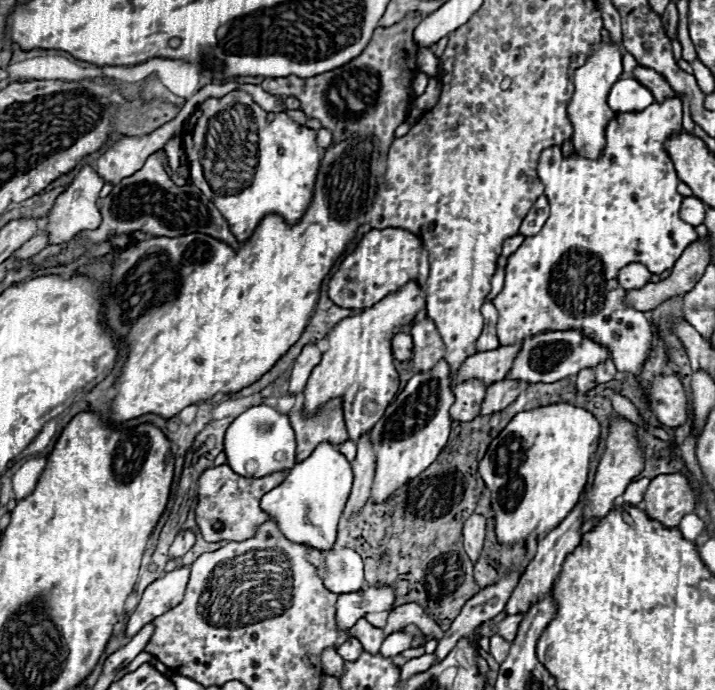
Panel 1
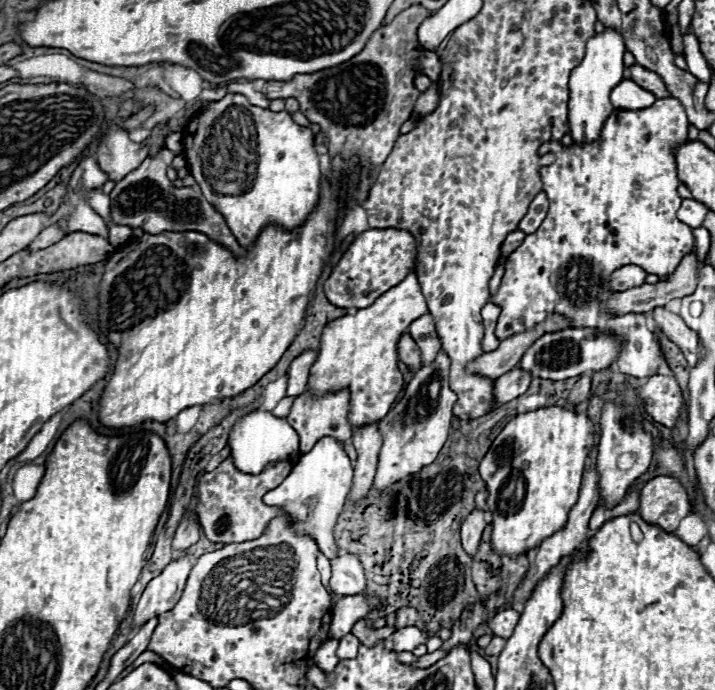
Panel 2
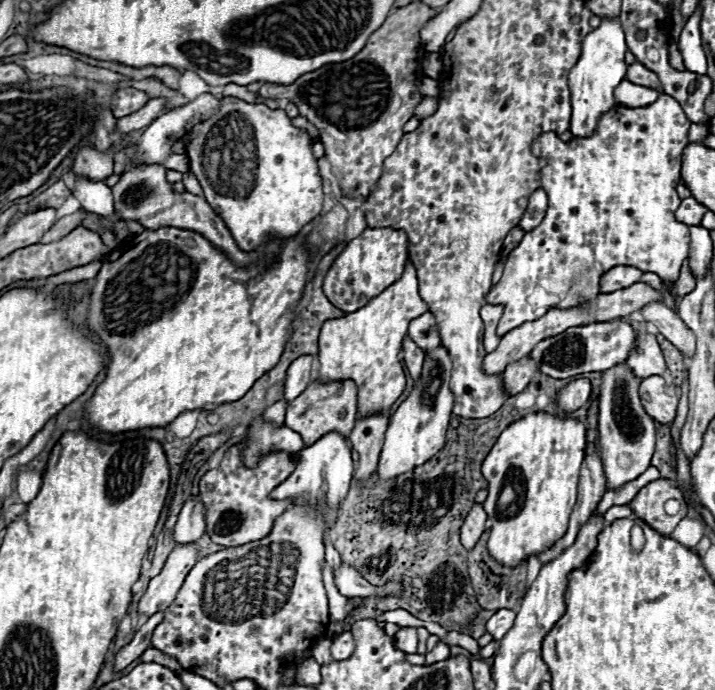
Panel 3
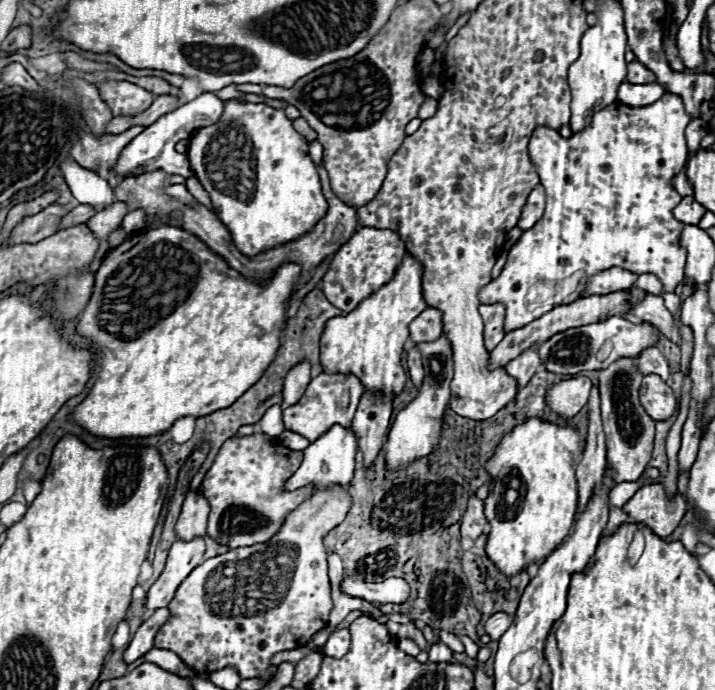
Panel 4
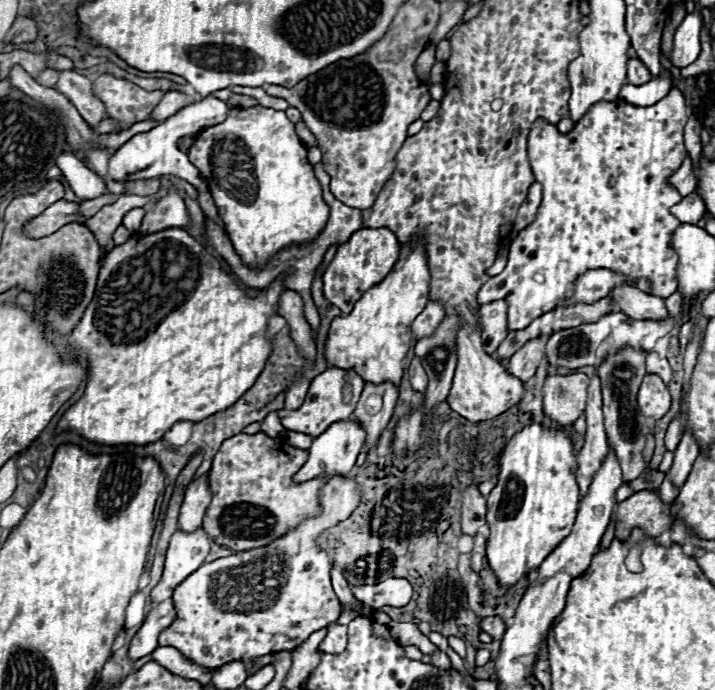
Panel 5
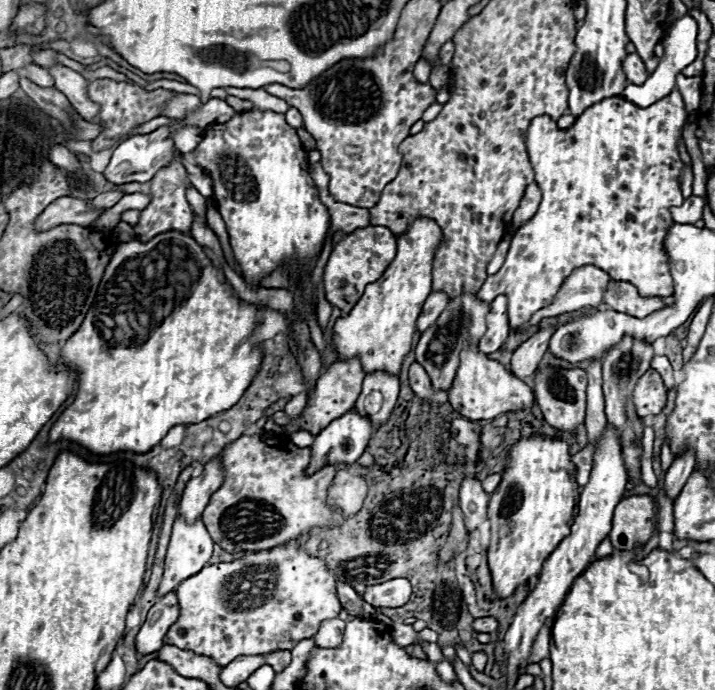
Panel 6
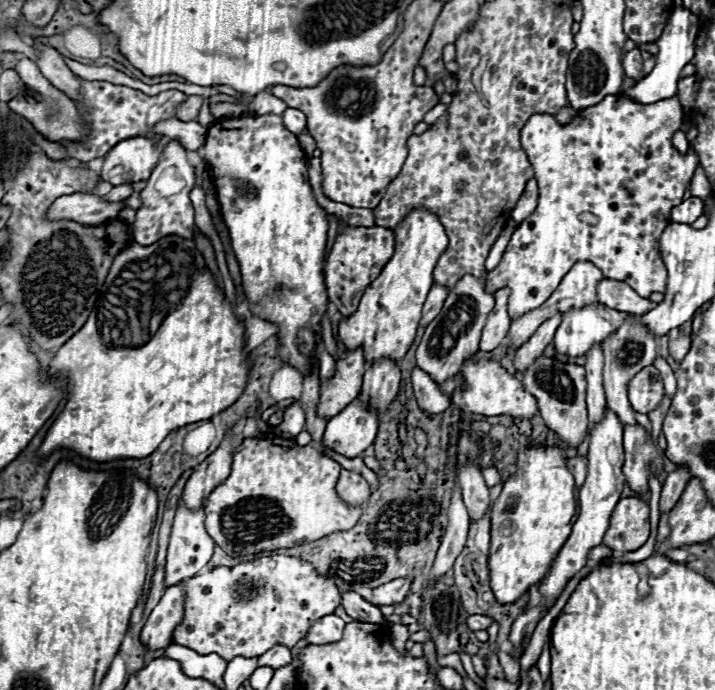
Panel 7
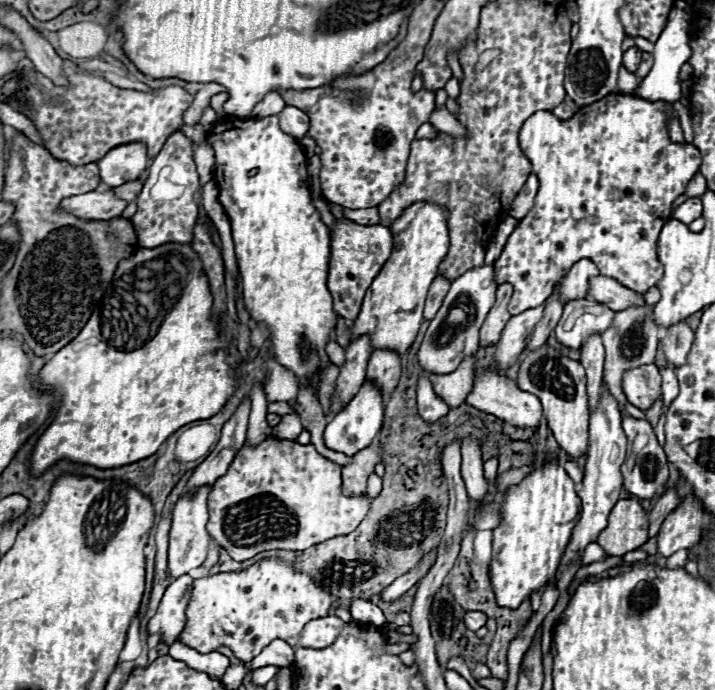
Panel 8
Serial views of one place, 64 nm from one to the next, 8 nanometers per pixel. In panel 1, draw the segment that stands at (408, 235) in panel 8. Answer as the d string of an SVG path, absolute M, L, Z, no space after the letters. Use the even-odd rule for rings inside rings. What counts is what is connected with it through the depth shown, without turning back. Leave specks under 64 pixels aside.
M408 282L404 290L388 294L376 306L340 320L328 334L330 348L322 354L320 364L312 370L308 384L304 388L304 414L312 416L324 408L326 402L340 398L344 422L348 428L348 438L356 440L366 434L384 414L388 402L398 392L398 372L394 368L390 336L396 334L398 326L408 324L424 308L420 298L420 288L416 282Z

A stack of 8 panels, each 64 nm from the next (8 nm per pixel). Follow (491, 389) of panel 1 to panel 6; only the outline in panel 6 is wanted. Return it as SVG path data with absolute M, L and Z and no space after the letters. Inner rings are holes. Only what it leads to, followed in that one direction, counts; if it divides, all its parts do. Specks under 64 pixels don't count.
M554 326L538 330L532 338L528 338L522 346L518 346L512 354L512 362L510 362L510 370L514 376L518 378L526 378L532 376L542 360L542 356L548 350L548 338L554 334Z

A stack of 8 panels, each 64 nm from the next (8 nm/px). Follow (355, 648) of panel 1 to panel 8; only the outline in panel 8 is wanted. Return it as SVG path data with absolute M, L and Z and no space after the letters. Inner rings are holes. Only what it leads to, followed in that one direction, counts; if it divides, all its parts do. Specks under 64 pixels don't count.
M324 616L308 622L300 634L302 648L324 648L330 646L342 632L344 622L338 616Z

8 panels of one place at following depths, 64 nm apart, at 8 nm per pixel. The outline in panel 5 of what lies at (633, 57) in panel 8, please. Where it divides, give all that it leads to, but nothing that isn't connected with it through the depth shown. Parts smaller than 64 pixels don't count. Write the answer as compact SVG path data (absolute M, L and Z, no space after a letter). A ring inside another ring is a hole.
M630 58L628 60L628 82L638 86L638 84L644 84L650 80L652 80L652 74L648 72L648 68L638 58Z

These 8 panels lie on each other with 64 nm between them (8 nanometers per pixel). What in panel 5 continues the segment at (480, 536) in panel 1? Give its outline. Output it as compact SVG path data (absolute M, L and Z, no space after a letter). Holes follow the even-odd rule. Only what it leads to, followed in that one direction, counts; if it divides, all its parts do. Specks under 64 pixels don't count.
M468 486L462 496L462 534L476 536L478 528L486 524L486 498L478 492L478 486Z

